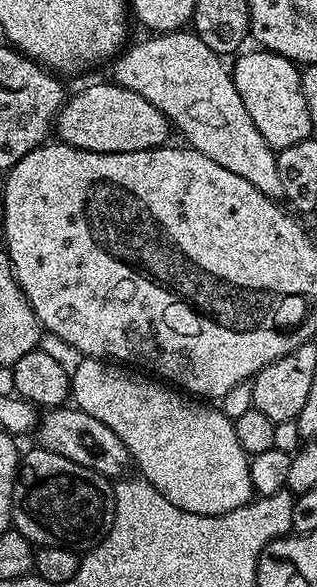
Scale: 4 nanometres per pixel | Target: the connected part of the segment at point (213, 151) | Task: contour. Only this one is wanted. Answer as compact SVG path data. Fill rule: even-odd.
M183 28L180 30L172 30L169 32L158 32L153 36L146 36L143 42L138 42L135 46L127 45L125 49L121 51L113 59L114 62L114 74L112 74L113 81L122 87L128 88L130 91L135 91L138 95L144 96L150 103L155 104L156 108L164 112L167 119L170 120L171 125L181 134L185 139L183 141L194 150L200 151L202 155L208 156L210 160L216 161L216 164L220 164L222 168L227 168L230 172L235 172L236 176L241 176L244 180L248 180L250 184L255 185L257 189L263 194L268 196L274 201L281 201L283 199L283 188L281 187L280 174L277 171L277 153L271 148L264 136L261 135L260 130L256 128L256 124L252 121L252 116L249 115L248 110L244 107L244 102L240 98L240 94L236 92L235 82L233 75L224 63L223 55L212 52L212 48L208 48L208 44L204 44L204 40L200 40L200 36L191 32L189 29Z

